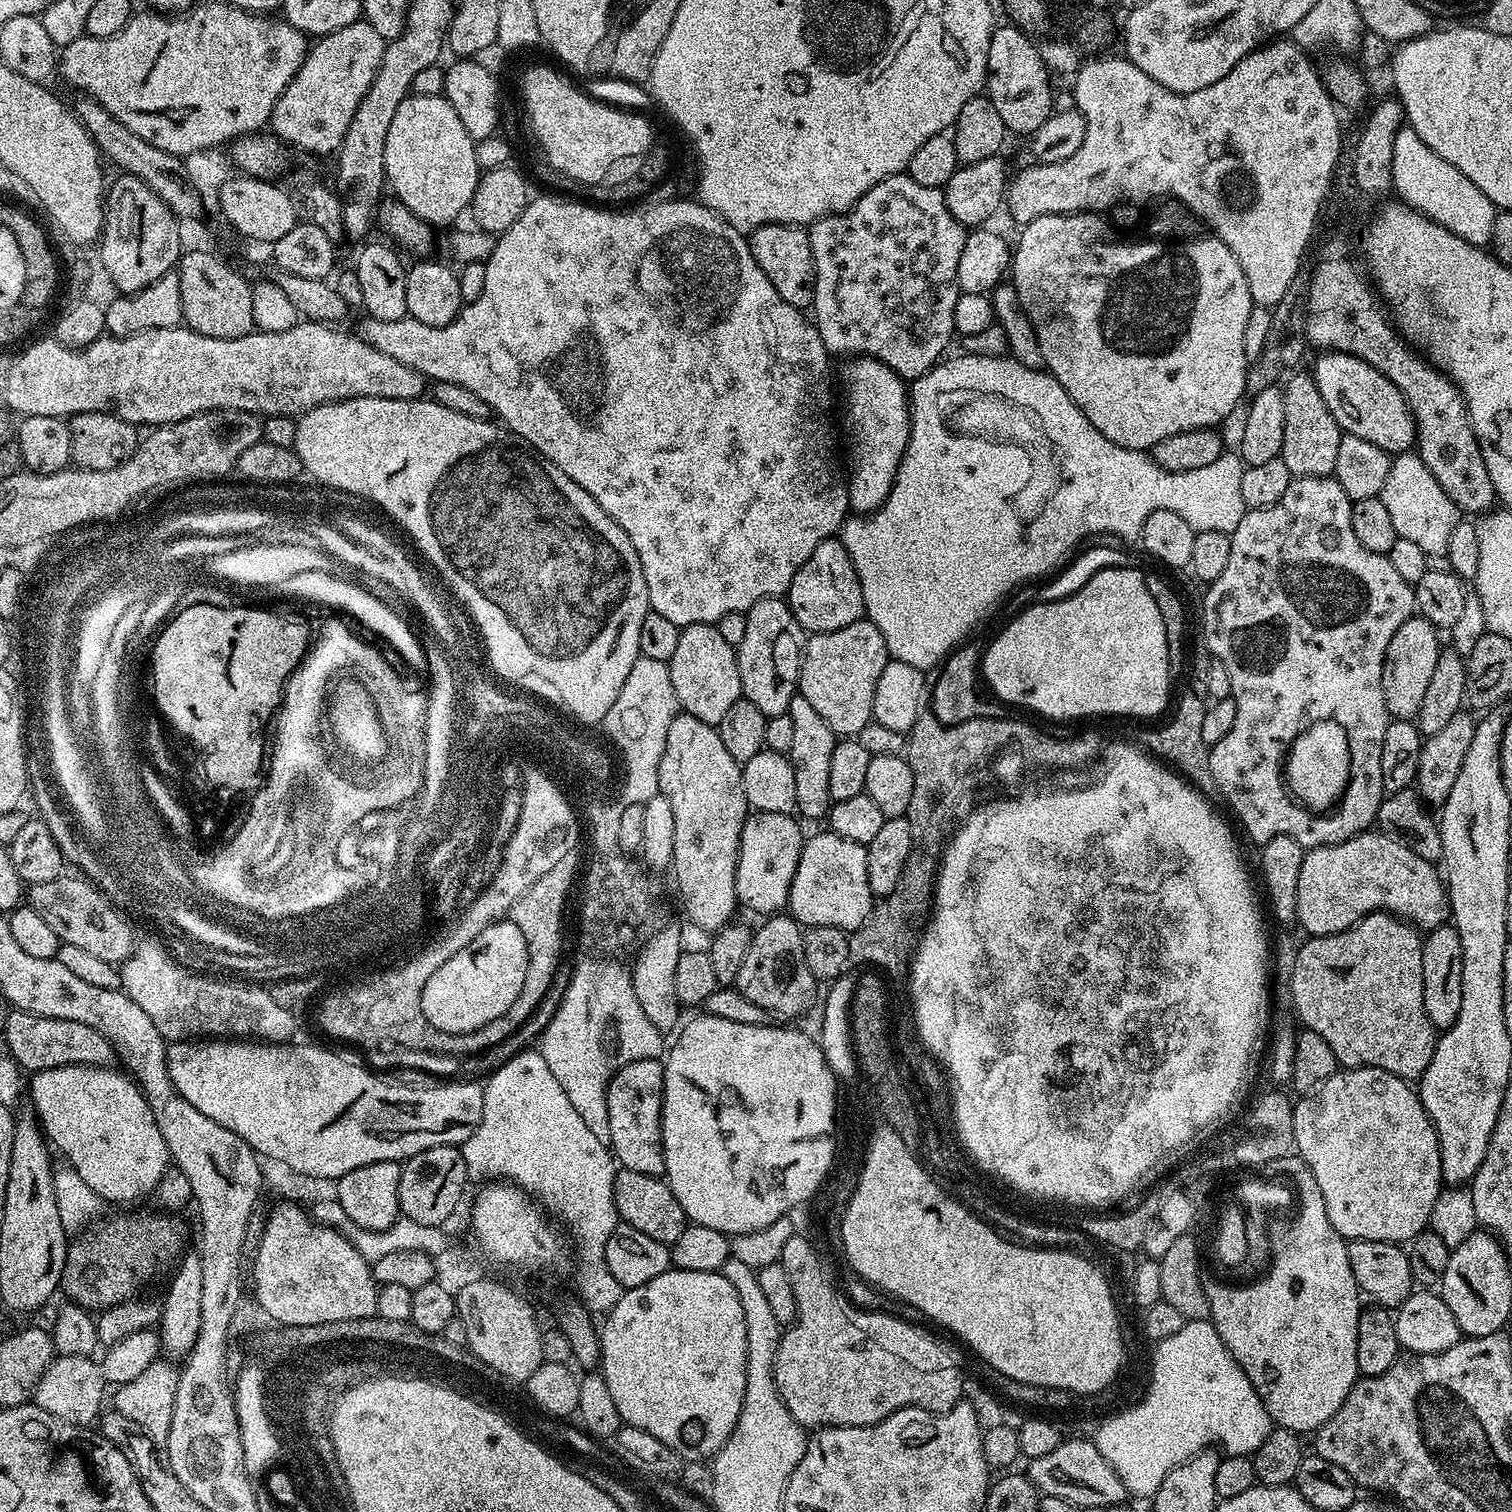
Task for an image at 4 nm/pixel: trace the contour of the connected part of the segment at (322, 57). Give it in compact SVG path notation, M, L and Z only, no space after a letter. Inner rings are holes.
M363 18L355 20L350 26L342 26L342 30L334 30L319 37L309 47L308 55L305 56L302 66L294 74L292 81L286 86L286 90L282 90L272 111L271 131L285 145L293 144L294 147L301 148L304 152L313 152L316 156L324 156L327 152L335 153L340 143L344 141L346 130L362 98L366 98L366 90L370 90L382 66L385 43L382 34L378 34L378 30L374 30L374 26L370 26Z

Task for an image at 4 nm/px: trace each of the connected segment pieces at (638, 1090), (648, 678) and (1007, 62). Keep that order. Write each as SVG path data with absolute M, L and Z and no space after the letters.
M659 1059L639 1060L617 1068L608 1082L606 1110L610 1122L610 1151L620 1168L638 1170L638 1174L664 1176L664 1140L660 1137L660 1114L664 1097L664 1065Z
M640 655L630 666L630 674L626 674L626 682L622 682L622 690L618 690L618 698L614 698L614 706L602 721L602 727L608 736L620 747L624 755L624 789L620 792L621 805L645 804L650 798L661 795L660 791L660 759L666 746L666 734L670 730L670 722L678 714L674 682L670 682L670 670L665 661L658 658L646 658Z
M993 27L988 55L986 95L990 102L994 102L994 110L998 110L1005 129L1009 133L1017 132L1018 135L1028 138L1053 114L1051 80L1053 77L1043 64L1037 41L1032 41L1024 33L1027 31L1023 27L1011 27Z

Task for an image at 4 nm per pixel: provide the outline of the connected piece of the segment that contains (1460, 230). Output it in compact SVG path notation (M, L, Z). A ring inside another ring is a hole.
M1401 127L1396 135L1396 153L1392 159L1392 188L1397 192L1399 199L1413 208L1415 212L1421 212L1423 216L1429 216L1434 222L1438 222L1446 230L1450 230L1463 240L1477 246L1491 245L1494 234L1494 218L1497 214L1496 205L1458 170L1458 166L1450 166L1446 158L1438 158L1413 128Z

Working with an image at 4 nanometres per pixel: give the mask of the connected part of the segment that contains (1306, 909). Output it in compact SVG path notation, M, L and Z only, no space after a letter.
M1365 830L1341 844L1305 851L1302 870L1298 870L1296 920L1309 937L1345 932L1364 916L1383 911L1420 930L1445 923L1450 916L1448 890L1437 865L1379 830Z

